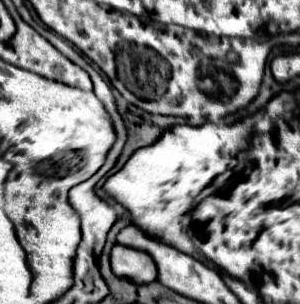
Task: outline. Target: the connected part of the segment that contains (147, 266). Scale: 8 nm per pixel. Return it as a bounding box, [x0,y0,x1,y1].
[110,244,156,284]

